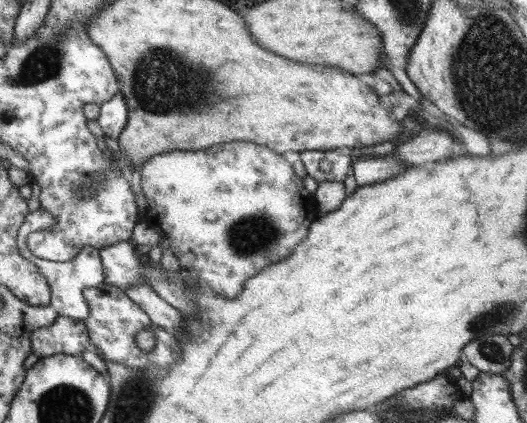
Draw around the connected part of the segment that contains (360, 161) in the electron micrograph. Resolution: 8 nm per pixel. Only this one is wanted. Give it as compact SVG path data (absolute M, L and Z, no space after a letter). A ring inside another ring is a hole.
M360 157L352 165L358 187L381 183L397 177L405 168L395 158Z

